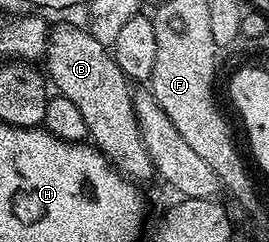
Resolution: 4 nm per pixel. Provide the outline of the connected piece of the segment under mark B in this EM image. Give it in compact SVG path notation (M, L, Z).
M54 26L45 45L43 63L56 94L67 97L67 101L72 101L79 113L83 113L92 146L103 152L126 179L142 181L154 178L155 168L141 140L141 130L135 117L134 94L129 91L130 80L126 79L113 60L110 48L95 41L95 37L84 26Z

